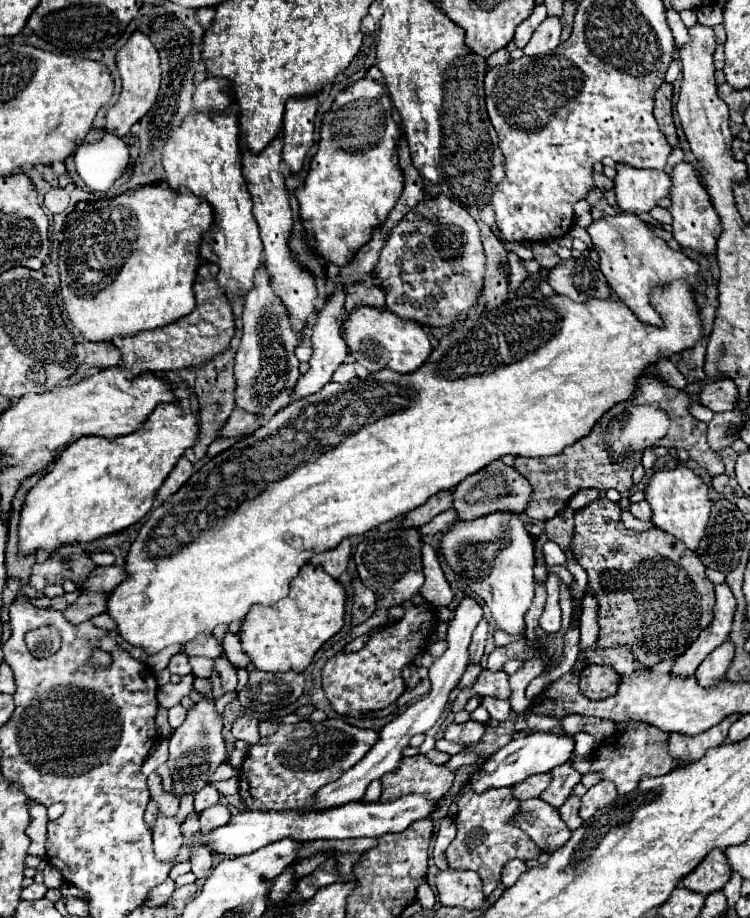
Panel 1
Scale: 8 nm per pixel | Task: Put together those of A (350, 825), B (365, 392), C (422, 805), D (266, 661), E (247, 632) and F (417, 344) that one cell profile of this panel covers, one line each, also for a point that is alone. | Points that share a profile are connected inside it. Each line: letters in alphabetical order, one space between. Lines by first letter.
A C
B
D E
F

